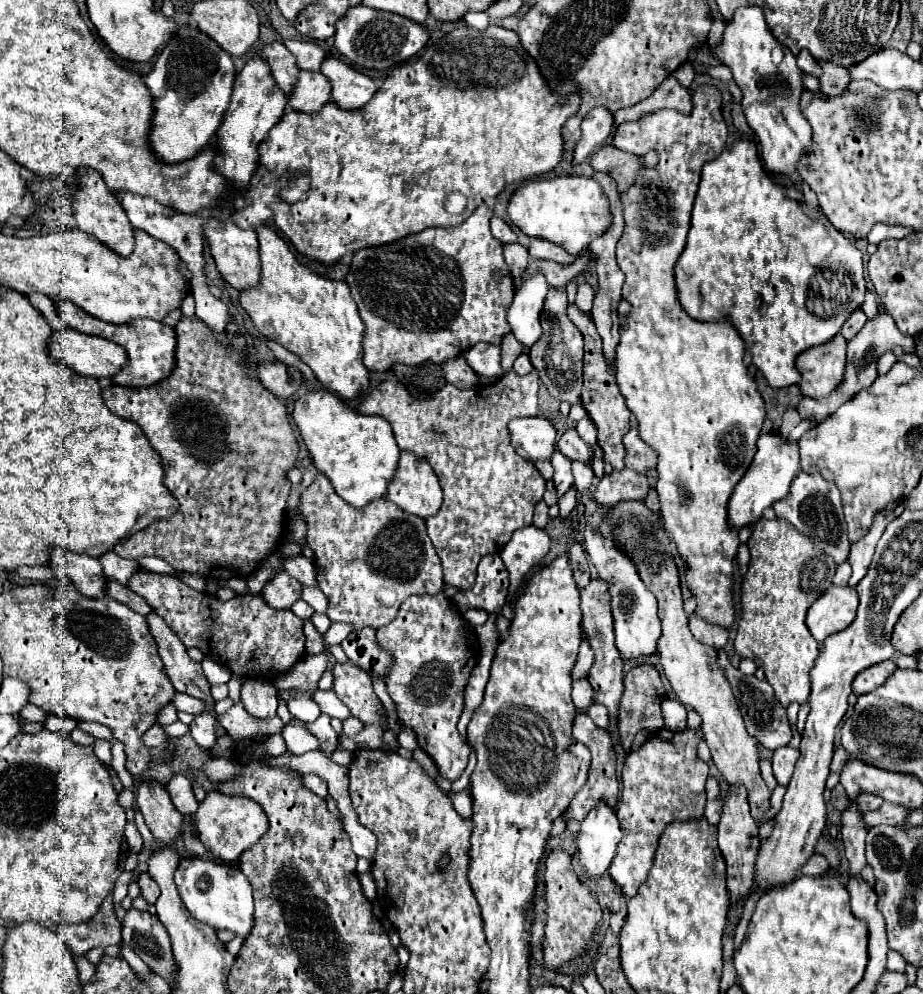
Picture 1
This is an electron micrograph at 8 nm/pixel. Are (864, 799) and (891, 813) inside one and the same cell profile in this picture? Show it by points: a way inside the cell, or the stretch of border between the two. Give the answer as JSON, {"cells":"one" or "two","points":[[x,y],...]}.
{"cells":"two","points":[[863,814],[878,810],[882,806],[882,803],[884,801]]}

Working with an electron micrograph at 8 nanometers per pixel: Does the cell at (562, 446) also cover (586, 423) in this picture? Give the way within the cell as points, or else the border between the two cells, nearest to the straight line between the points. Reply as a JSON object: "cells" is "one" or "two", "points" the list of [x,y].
{"cells":"two","points":[[575,426],[577,432],[579,433],[579,436],[585,441],[585,444],[590,448],[590,451],[593,453]]}

